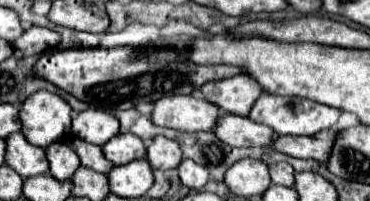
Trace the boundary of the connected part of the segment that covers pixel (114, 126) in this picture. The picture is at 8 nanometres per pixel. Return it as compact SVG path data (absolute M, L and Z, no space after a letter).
M90 108L74 114L72 118L72 134L96 146L104 146L118 132L120 132L118 118L104 110Z

